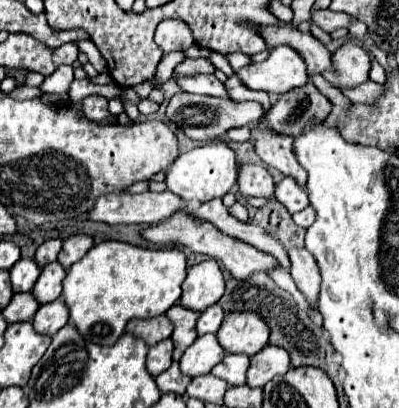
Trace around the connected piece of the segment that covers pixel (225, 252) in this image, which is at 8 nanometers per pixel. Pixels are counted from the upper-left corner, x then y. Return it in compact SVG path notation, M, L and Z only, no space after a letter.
M179 211L177 215L173 215L169 221L161 221L157 225L151 225L143 231L143 237L151 243L157 243L159 247L175 247L175 245L183 245L189 247L193 253L203 253L209 255L211 259L215 259L217 263L221 263L235 279L243 281L249 279L253 273L269 273L271 269L277 269L279 265L275 263L273 255L267 255L265 251L259 251L257 247L237 241L229 235L223 235L219 229L215 229L211 223L193 219L187 211Z

